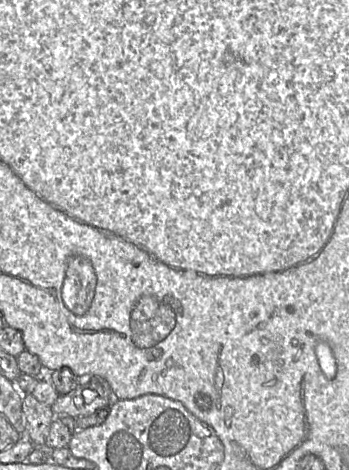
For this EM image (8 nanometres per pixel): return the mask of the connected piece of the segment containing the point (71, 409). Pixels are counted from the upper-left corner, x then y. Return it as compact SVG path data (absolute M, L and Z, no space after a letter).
M78 386L66 395L59 396L51 406L51 410L56 417L71 416L78 418L91 415L99 409L110 408L115 402L119 401L114 392L114 397L104 398L99 395L91 386Z

